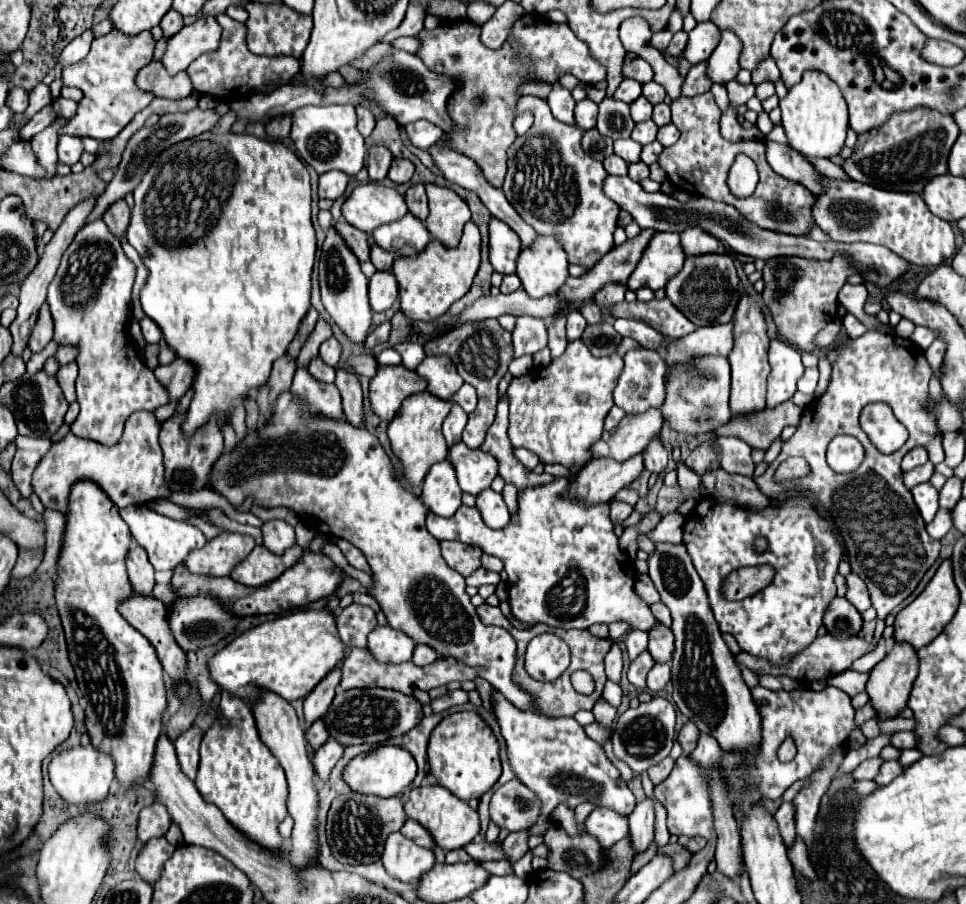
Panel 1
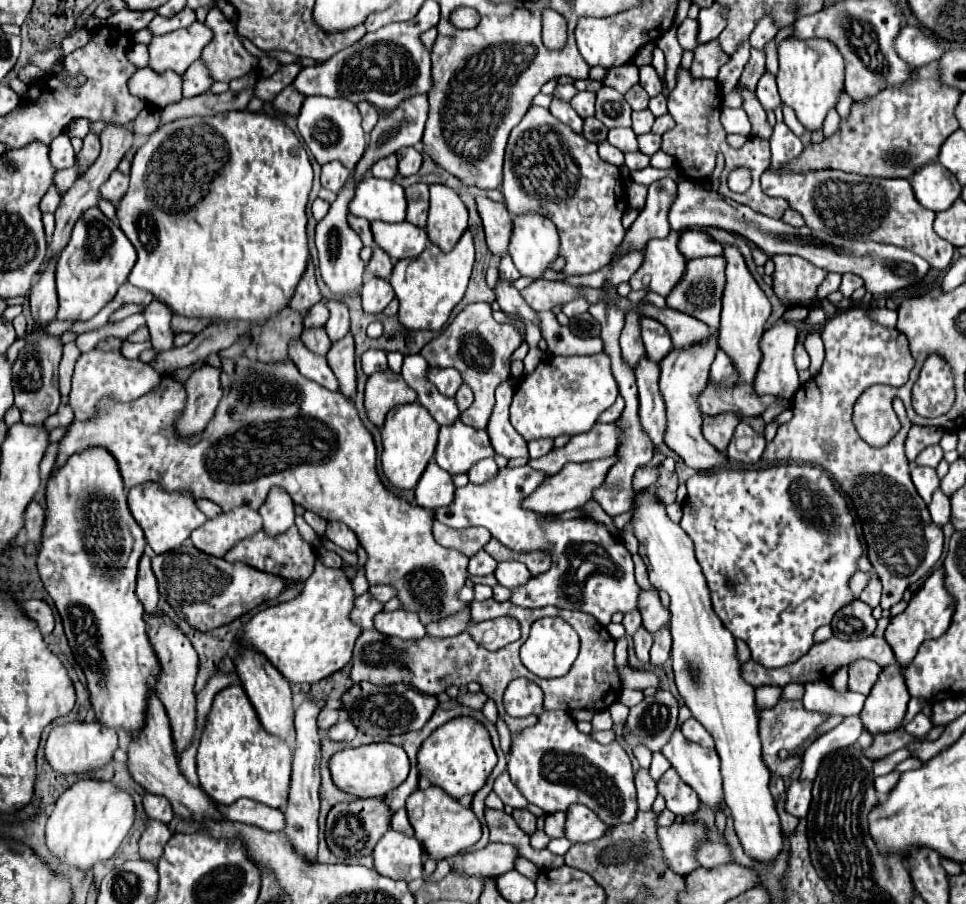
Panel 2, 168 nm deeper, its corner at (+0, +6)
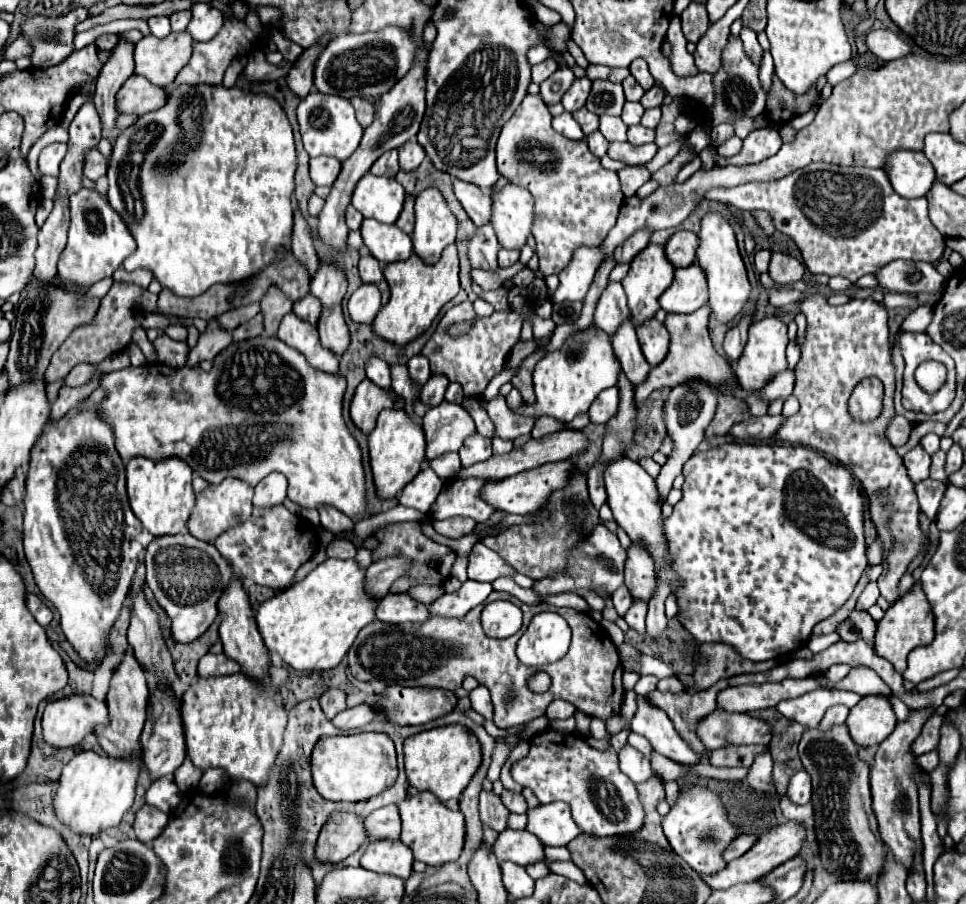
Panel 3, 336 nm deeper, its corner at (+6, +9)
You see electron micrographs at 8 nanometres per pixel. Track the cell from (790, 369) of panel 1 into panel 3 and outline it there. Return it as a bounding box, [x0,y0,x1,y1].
[735,317,789,391]

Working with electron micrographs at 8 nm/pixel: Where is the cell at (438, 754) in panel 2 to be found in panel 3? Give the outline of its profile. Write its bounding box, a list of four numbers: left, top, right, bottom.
[403,725,481,801]

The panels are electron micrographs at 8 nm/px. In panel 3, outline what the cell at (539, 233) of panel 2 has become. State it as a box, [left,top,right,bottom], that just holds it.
[493,183,533,249]

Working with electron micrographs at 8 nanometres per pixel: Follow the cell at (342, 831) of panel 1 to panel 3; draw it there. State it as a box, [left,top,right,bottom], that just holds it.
[315,813,367,865]

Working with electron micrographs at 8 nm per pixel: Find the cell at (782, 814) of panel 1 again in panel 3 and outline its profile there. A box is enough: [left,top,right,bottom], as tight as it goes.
[787,771,811,803]

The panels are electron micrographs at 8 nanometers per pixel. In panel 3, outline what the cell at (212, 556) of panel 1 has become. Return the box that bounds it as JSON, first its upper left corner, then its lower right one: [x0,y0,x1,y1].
[189,479,253,541]

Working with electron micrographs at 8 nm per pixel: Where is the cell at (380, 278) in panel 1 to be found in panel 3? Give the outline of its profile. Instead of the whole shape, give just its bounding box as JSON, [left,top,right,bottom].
[349,285,381,323]

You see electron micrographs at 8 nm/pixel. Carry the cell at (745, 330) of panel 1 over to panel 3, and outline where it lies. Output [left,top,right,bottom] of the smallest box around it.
[695,211,751,323]

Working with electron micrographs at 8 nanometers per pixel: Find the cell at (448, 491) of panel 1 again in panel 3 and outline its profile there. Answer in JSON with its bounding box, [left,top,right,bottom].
[399,467,443,513]

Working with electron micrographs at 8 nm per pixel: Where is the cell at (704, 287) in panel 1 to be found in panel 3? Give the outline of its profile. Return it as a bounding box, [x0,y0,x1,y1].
[659,263,707,313]

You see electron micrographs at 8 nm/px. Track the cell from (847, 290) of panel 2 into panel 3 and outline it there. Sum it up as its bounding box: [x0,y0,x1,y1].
[707,163,945,283]

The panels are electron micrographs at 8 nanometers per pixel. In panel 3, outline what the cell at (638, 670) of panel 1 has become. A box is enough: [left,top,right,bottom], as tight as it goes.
[623,601,647,633]

